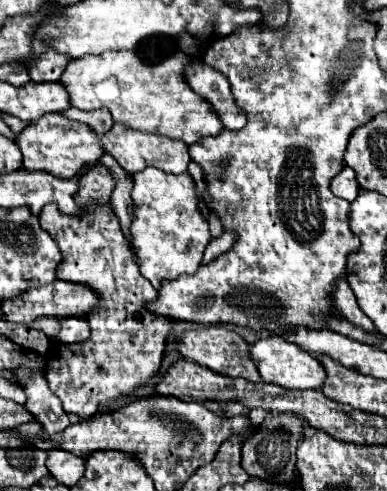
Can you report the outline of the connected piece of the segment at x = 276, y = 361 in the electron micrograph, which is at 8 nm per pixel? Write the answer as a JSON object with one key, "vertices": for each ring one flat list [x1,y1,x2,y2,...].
{"vertices":[[270,335,258,339,254,345,250,345,250,355,256,361,264,383,274,383,284,389,318,389,324,383,324,367,320,365,320,361,308,351,302,351,300,347,284,341,282,337]]}

